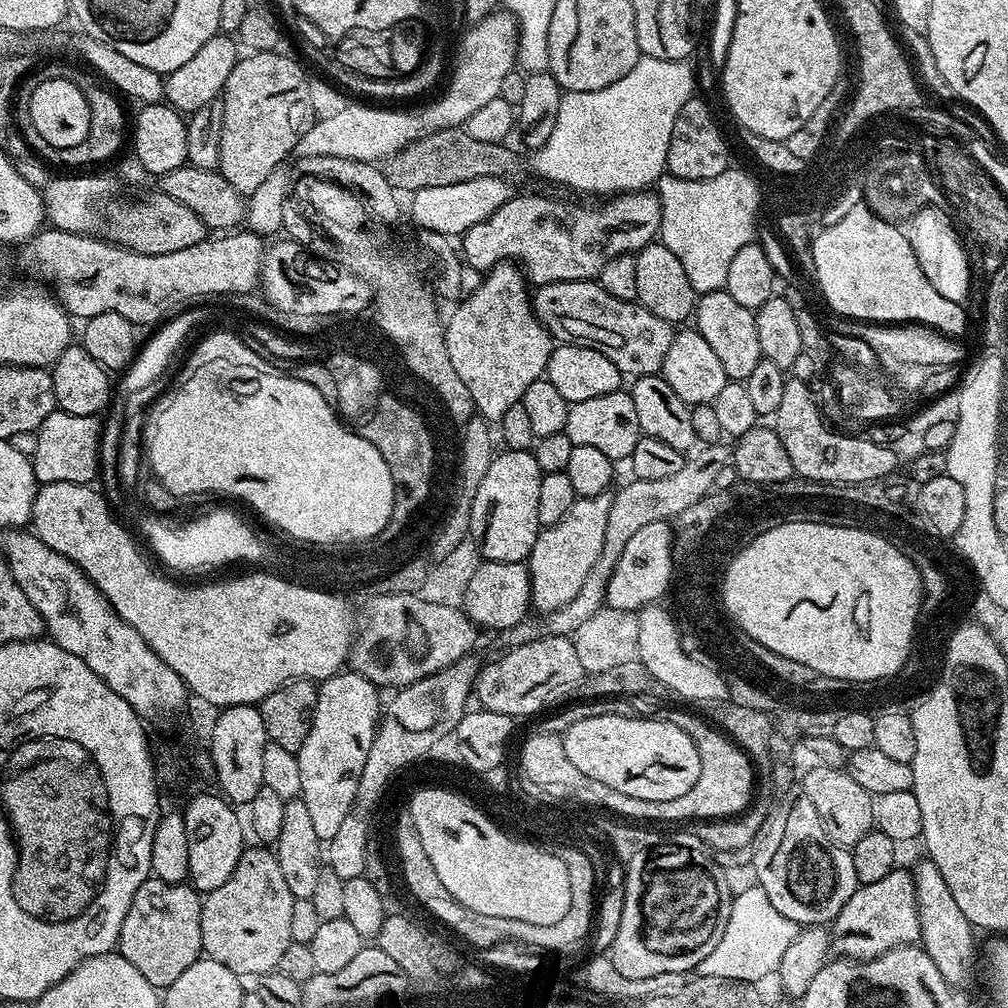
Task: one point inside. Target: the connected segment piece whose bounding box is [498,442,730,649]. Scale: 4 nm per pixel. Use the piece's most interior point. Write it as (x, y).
(641, 501)

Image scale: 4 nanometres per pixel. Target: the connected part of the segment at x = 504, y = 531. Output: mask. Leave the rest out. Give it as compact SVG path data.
M500 450L493 455L490 470L486 470L482 482L478 482L478 490L471 500L472 517L469 522L471 539L475 541L484 560L515 564L527 561L542 527L538 522L538 486L541 475L531 451Z

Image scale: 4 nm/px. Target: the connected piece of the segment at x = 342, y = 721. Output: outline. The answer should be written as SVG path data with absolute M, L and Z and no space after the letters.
M341 670L330 679L319 681L316 709L312 711L312 729L310 734L306 734L299 752L295 755L301 771L299 799L306 802L306 811L310 813L314 830L322 842L334 838L334 834L342 827L342 822L346 822L346 818L353 815L358 794L358 778L362 778L362 766L366 766L366 754L370 754L370 746L376 737L376 727L382 715L382 700L380 704L379 694L381 695L377 685L351 670Z

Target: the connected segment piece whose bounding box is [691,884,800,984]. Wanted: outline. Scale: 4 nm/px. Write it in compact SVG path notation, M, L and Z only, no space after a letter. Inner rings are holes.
M759 885L750 886L740 894L738 892L733 895L730 912L725 912L726 922L720 930L720 935L716 937L712 948L691 966L693 975L730 978L756 984L779 971L782 956L797 937L800 926L789 916L774 909L770 898L767 898Z

